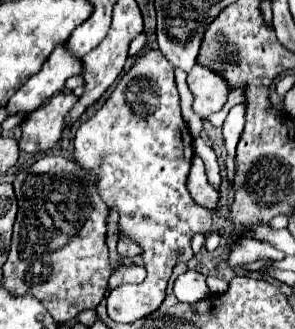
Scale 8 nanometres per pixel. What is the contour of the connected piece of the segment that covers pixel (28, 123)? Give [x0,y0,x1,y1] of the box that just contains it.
[19,92,77,154]

